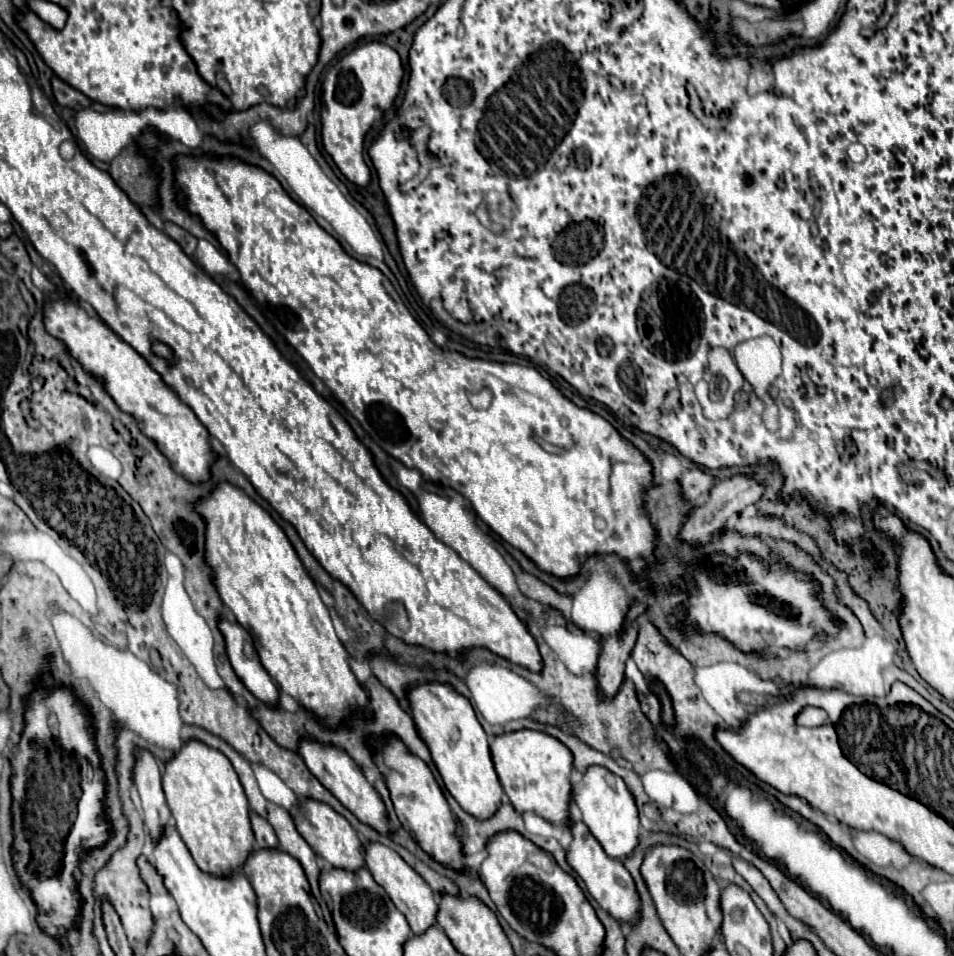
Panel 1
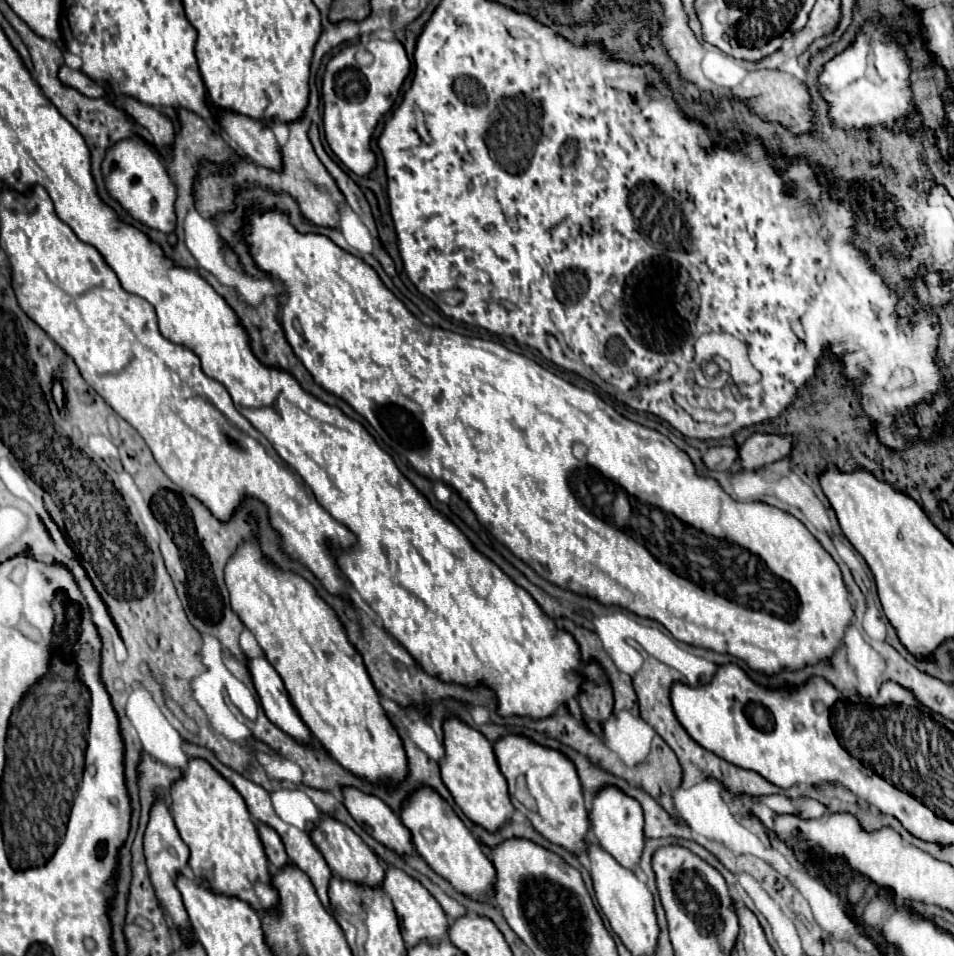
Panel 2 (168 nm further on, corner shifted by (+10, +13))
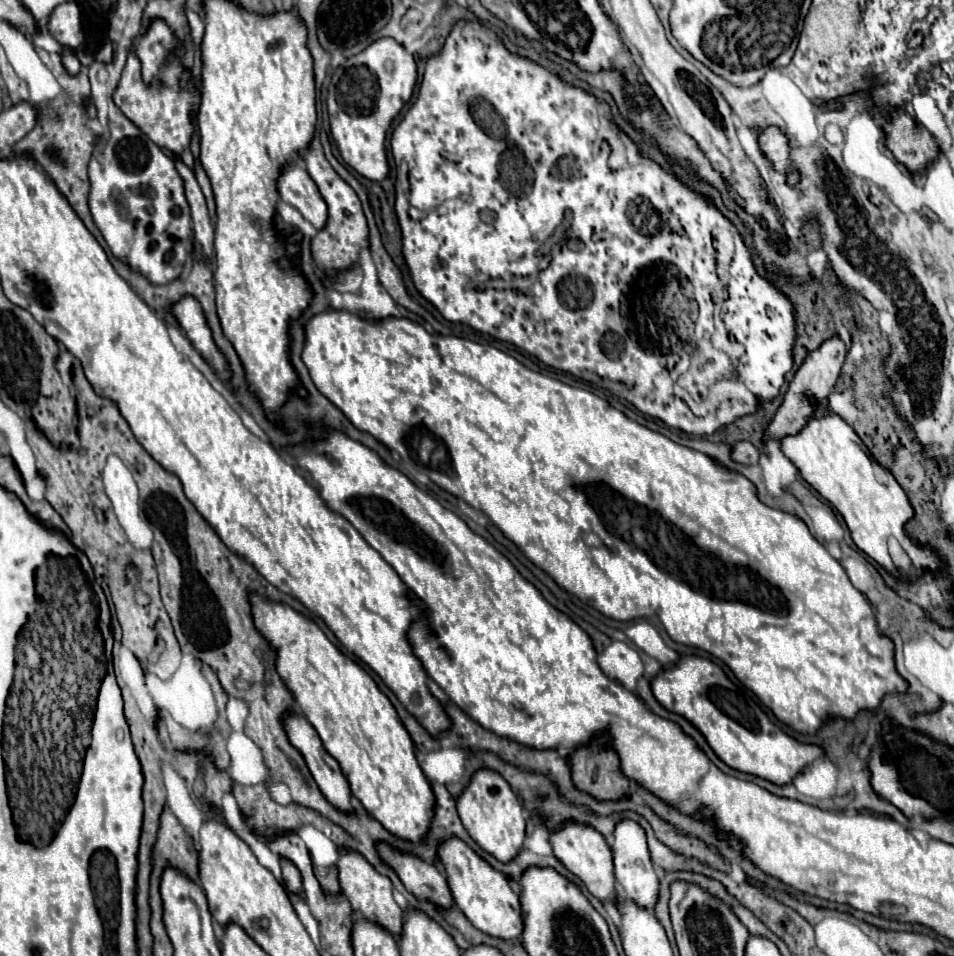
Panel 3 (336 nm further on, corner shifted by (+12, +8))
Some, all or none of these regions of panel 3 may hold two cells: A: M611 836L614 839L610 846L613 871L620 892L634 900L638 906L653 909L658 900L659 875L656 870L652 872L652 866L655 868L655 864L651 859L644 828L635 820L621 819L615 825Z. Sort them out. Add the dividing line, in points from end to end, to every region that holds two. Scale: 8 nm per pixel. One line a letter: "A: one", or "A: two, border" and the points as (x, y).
A: one

